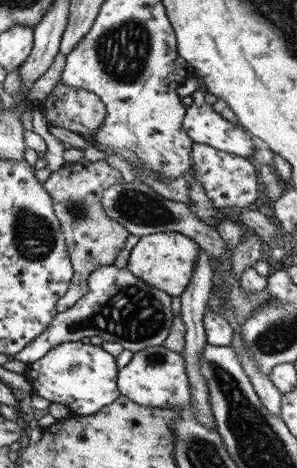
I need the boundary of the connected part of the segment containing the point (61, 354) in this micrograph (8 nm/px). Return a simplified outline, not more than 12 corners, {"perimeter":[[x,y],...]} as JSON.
{"perimeter":[[90,342],[26,364],[31,393],[71,414],[119,397],[115,357]]}

